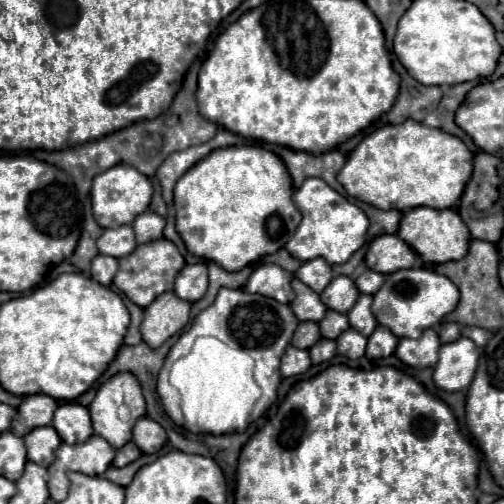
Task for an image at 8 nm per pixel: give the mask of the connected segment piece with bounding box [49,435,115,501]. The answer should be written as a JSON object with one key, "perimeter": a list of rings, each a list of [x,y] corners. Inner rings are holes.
{"perimeter":[[[93,435],[79,445],[61,443],[55,455],[55,463],[49,467],[49,491],[55,501],[63,501],[69,491],[67,473],[79,471],[85,475],[103,475],[115,457],[115,449],[111,449],[111,445],[107,445],[101,437]]]}

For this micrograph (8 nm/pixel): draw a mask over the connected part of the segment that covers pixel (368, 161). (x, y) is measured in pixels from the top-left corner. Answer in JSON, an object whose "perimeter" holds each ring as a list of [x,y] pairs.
{"perimeter":[[[407,119],[401,125],[385,125],[367,135],[349,155],[337,181],[351,197],[377,209],[405,211],[421,205],[449,209],[459,201],[471,171],[473,153],[459,137]]]}

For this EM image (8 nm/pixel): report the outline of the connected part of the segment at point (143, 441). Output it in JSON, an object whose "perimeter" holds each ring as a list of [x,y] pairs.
{"perimeter":[[[141,417],[133,429],[133,441],[141,449],[141,453],[157,453],[165,445],[167,433],[157,421]]]}

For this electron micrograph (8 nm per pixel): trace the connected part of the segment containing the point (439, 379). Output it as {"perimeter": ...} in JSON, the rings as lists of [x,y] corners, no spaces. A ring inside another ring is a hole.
{"perimeter":[[[467,337],[441,345],[439,361],[433,371],[435,385],[439,389],[451,391],[451,393],[467,389],[473,381],[479,357],[477,345]]]}

